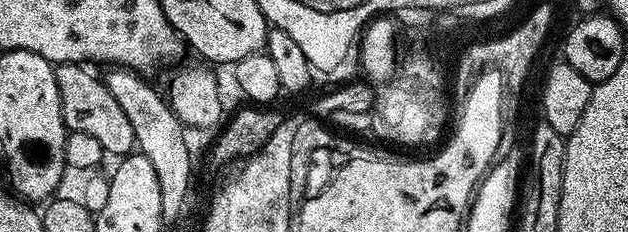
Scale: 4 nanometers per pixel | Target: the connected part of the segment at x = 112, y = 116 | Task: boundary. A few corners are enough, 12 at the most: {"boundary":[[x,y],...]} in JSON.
{"boundary":[[78,63],[54,71],[67,130],[96,135],[107,154],[135,143],[105,80]]}

